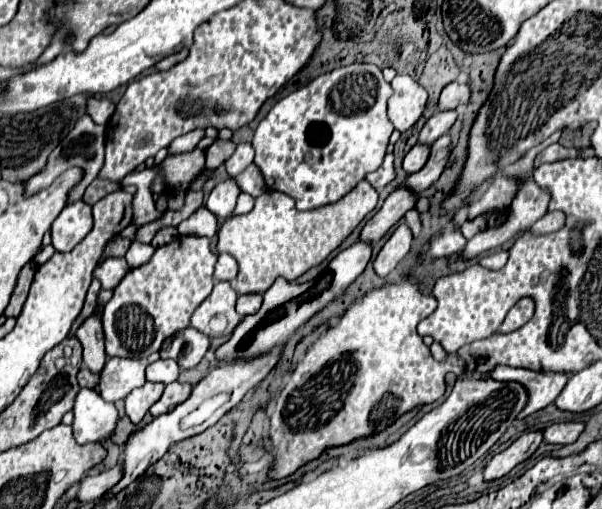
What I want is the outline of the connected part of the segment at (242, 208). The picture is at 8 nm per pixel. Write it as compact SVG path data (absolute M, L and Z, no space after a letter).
M242 192L238 197L236 207L232 215L242 215L249 213L254 207L254 202L255 200L251 195Z

